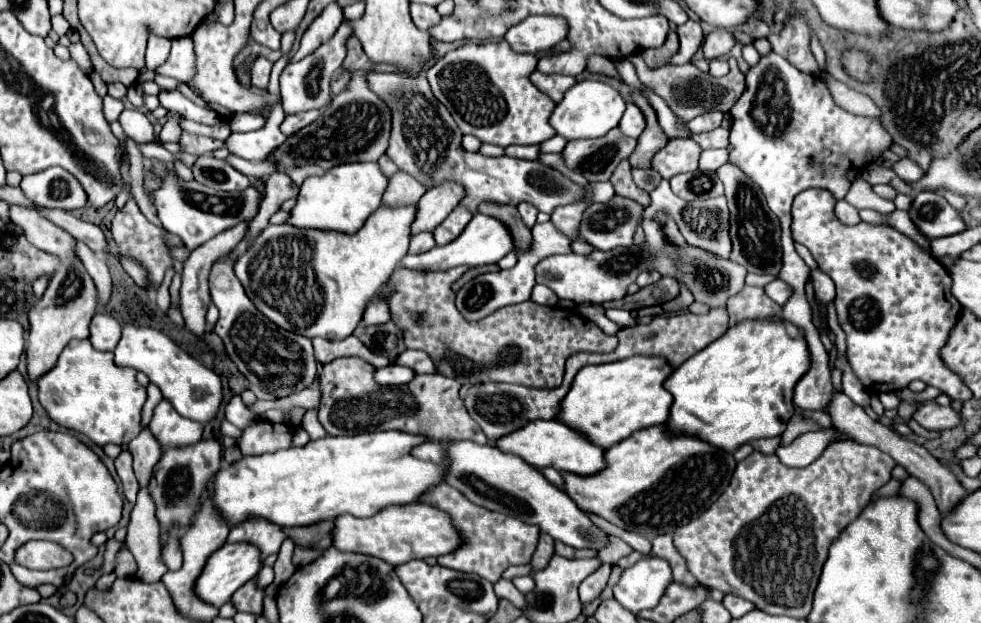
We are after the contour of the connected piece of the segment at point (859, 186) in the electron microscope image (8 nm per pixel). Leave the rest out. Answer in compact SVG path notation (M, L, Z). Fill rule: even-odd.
M858 178L855 182L851 183L845 199L858 210L876 209L880 213L892 213L896 209L892 201L878 197L872 191L872 185L862 178Z

